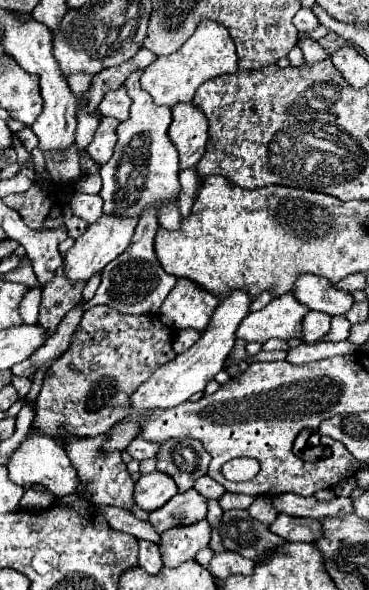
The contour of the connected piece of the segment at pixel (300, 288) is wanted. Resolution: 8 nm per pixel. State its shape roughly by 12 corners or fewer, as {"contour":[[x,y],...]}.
{"contour":[[297,275],[289,293],[309,309],[345,315],[351,293],[327,277]]}

